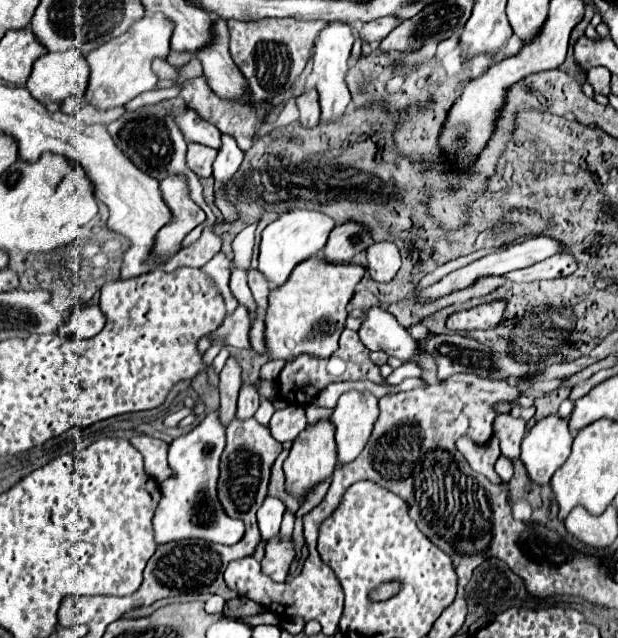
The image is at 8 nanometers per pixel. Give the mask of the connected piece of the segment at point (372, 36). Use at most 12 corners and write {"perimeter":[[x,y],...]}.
{"perimeter":[[379,18],[361,26],[361,42],[381,42],[399,22]]}

